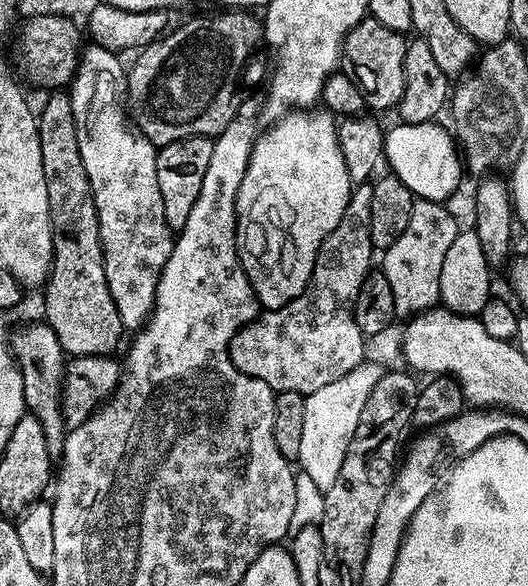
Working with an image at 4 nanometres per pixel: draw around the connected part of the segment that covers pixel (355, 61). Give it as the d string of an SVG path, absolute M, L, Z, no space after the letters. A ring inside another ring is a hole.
M372 18L361 20L345 35L345 42L341 45L343 72L365 96L366 109L374 108L377 112L385 112L388 108L396 109L400 105L405 85L403 58L406 43L406 37L402 33L395 32Z

